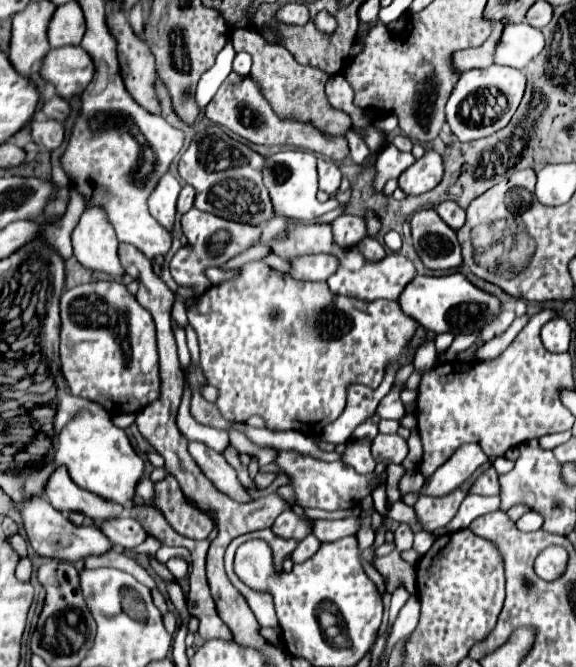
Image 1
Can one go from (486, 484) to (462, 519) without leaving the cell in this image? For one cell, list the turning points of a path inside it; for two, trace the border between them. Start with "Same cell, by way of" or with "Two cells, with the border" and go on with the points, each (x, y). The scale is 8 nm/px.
Two cells, with the border (470, 493), (481, 496), (500, 497)

